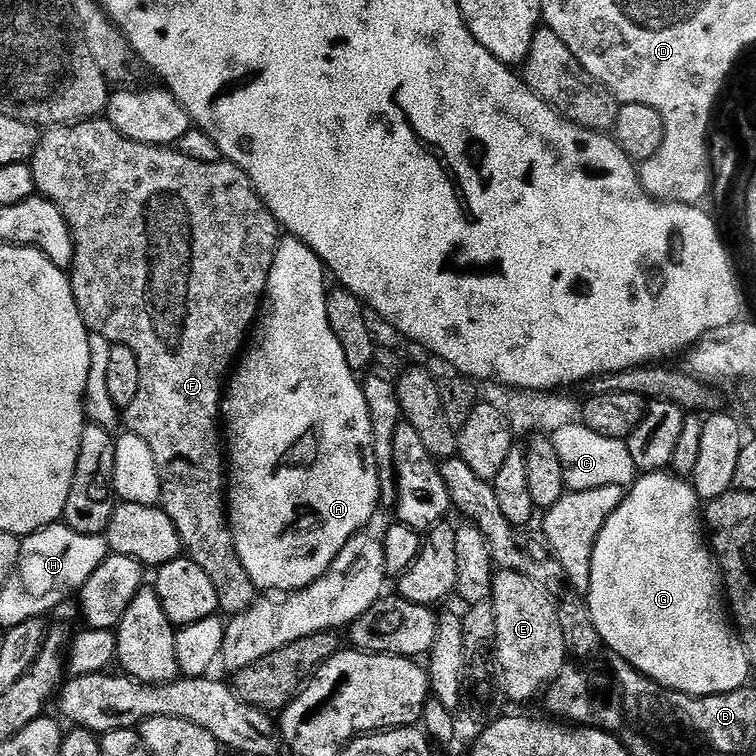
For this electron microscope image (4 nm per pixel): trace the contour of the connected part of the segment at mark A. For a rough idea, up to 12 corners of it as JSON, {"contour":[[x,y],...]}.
{"contour":[[281,239],[222,393],[226,515],[264,594],[381,503],[324,263]]}

